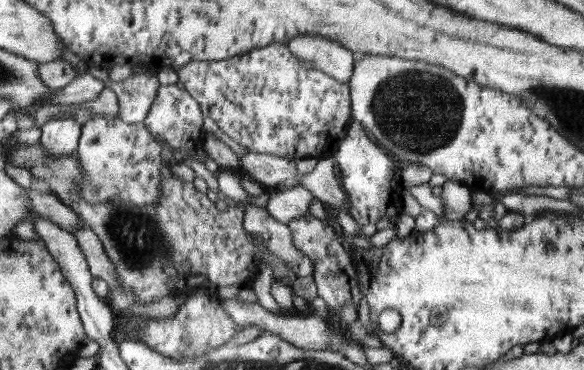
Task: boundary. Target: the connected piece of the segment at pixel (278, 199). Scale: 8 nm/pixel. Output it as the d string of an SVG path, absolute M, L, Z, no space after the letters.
M306 184L296 185L291 189L280 188L280 192L274 193L270 196L268 206L266 206L264 209L268 211L268 215L273 217L274 220L287 224L289 221L308 214L310 204L314 198L315 195L308 188L306 188Z

